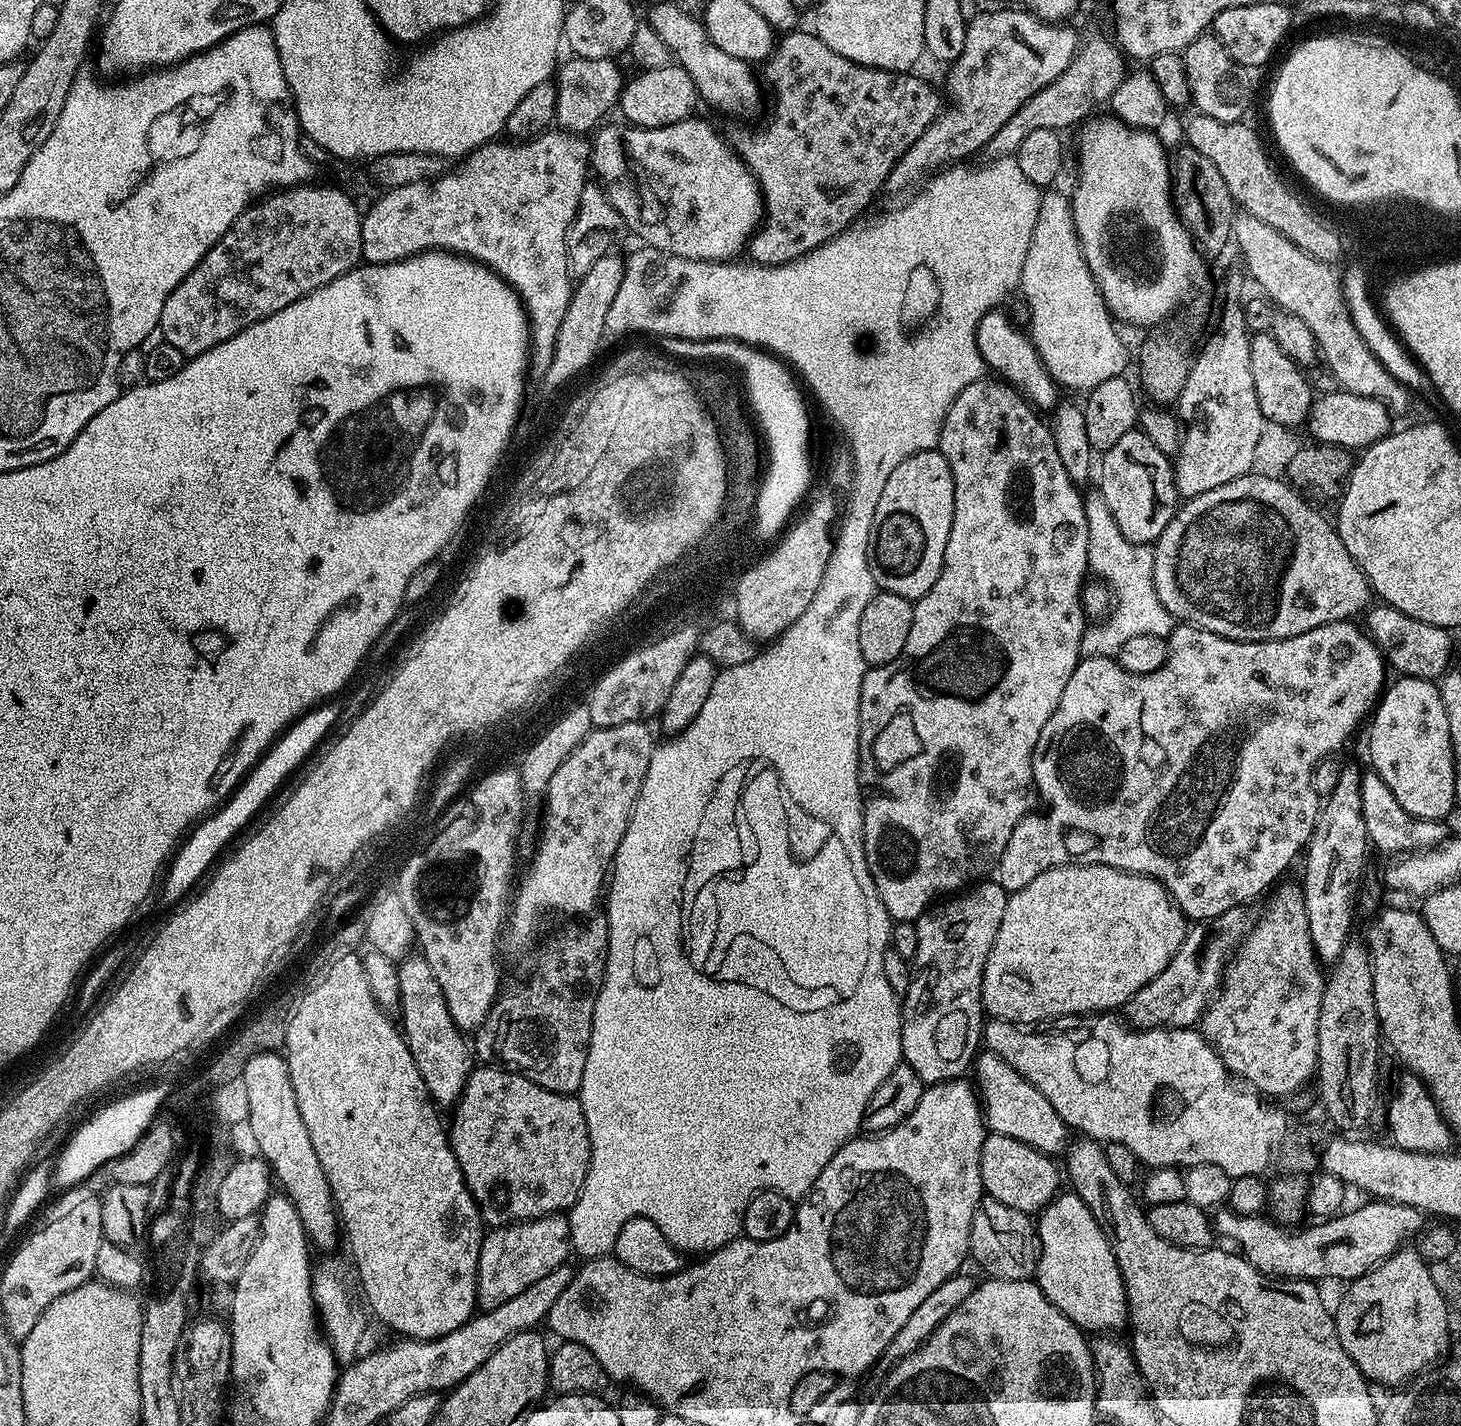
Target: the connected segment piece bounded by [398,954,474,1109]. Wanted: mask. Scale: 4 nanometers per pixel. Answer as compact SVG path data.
M409 954L399 961L398 990L398 1024L414 1058L414 1066L418 1066L418 1074L422 1074L422 1082L426 1082L426 1090L433 1104L441 1109L451 1109L459 1101L468 1075L472 1073L473 1049L469 1041L468 1044L464 1041L465 1033L454 1022L454 1018L450 1018L442 986L438 986L438 978L434 978L434 970L430 970L423 955Z

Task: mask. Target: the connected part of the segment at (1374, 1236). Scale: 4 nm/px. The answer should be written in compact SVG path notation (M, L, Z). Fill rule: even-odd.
M1368 1203L1372 1204L1364 1204L1353 1212L1345 1211L1331 1218L1312 1222L1316 1224L1310 1225L1309 1228L1301 1227L1299 1230L1289 1230L1272 1218L1264 1220L1263 1215L1240 1216L1231 1210L1223 1210L1224 1212L1214 1216L1214 1228L1230 1243L1237 1244L1232 1246L1259 1272L1273 1278L1351 1282L1378 1267L1388 1256L1394 1255L1402 1246L1407 1245L1412 1235L1415 1237L1425 1227L1425 1213L1409 1204Z

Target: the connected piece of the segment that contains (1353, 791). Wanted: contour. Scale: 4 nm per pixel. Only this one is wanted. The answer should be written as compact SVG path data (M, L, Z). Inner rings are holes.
M1345 763L1338 774L1338 786L1334 786L1334 794L1330 794L1323 801L1320 817L1316 819L1316 825L1312 831L1312 837L1308 840L1306 851L1302 856L1302 864L1304 860L1304 884L1302 883L1302 895L1304 897L1304 905L1306 906L1306 918L1310 918L1310 942L1314 942L1314 950L1316 957L1319 958L1321 965L1331 966L1342 954L1342 950L1348 943L1352 932L1352 915L1358 912L1357 904L1358 897L1362 891L1362 883L1360 879L1364 876L1364 859L1368 856L1368 848L1370 849L1370 841L1368 839L1368 831L1366 830L1366 818L1362 818L1362 772L1361 769L1356 769L1354 765Z

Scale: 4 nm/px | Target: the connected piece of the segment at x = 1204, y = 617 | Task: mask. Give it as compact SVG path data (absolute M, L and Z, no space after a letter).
M1256 475L1234 478L1234 482L1226 482L1226 486L1214 486L1214 490L1206 490L1206 494L1185 499L1177 507L1175 518L1154 542L1154 590L1158 590L1162 606L1166 606L1166 610L1177 621L1204 628L1207 632L1231 640L1285 640L1306 634L1306 630L1314 630L1323 624L1333 624L1335 620L1351 621L1354 618L1352 616L1360 611L1363 613L1374 600L1372 585L1354 558L1350 558L1350 550L1342 546L1342 538L1336 532L1335 523L1329 517L1327 520L1318 509L1311 508L1307 504L1309 501L1287 479L1275 480L1272 476Z

